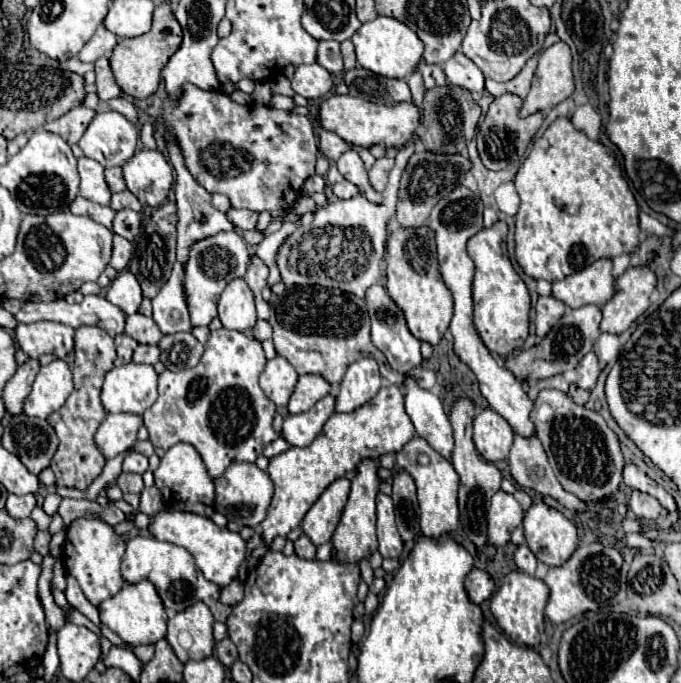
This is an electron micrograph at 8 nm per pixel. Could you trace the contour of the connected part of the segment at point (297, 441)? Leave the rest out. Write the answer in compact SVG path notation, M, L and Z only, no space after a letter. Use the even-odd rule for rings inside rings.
M327 394L311 410L301 414L289 414L283 422L281 436L293 446L301 446L301 448L309 446L319 436L323 424L333 414L335 404L337 404L335 396Z

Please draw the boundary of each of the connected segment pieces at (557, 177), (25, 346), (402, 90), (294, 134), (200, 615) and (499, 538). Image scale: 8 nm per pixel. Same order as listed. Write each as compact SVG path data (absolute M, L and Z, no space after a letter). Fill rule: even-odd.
M559 116L545 130L545 134L533 142L527 160L517 170L513 182L521 198L519 212L515 214L515 258L527 276L549 282L563 280L599 258L629 254L639 246L639 208L613 150L601 142L589 140L585 132L577 130L569 118Z
M33 322L15 328L15 340L29 358L39 358L41 354L65 358L73 350L73 336L75 330L59 322Z
M361 66L345 72L345 84L351 96L363 96L375 104L399 104L411 100L411 90L405 80L389 80Z
M185 84L179 98L165 98L161 110L165 124L165 140L181 148L187 170L207 192L225 194L231 202L231 208L269 212L271 218L285 216L287 222L299 220L299 216L291 208L301 194L303 182L315 174L315 160L319 152L313 124L307 116L277 110L271 106L261 106L255 102L237 104L223 90L207 92L193 84Z
M195 602L193 606L173 614L167 622L167 640L181 662L187 660L203 660L211 656L215 640L213 640L213 614L203 602ZM181 630L187 630L193 636L191 648L181 648L177 634Z
M499 490L491 498L491 506L487 514L491 544L505 546L511 538L511 532L521 524L521 520L523 520L523 508L519 506L519 502L511 494Z

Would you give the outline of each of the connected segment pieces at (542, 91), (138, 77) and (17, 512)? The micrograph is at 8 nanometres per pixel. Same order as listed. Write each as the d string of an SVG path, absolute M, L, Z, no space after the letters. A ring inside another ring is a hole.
M555 42L541 52L539 64L531 82L531 92L527 94L521 116L531 112L545 112L559 102L563 102L573 92L573 70L571 70L571 50L565 42Z
M167 2L159 4L153 12L153 26L147 34L141 34L137 38L119 40L119 44L113 48L113 54L109 60L111 60L111 68L113 68L113 74L115 74L119 88L133 98L149 98L161 82L163 66L179 50L181 40L183 40L181 26L175 18L175 28L173 28L173 12L171 12L169 4Z
M9 494L7 498L7 512L15 518L27 518L35 508L35 494Z

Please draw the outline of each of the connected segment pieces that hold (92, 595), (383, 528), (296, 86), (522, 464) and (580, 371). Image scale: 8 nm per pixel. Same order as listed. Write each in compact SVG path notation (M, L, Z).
M83 516L71 522L63 546L63 564L67 568L67 574L71 574L79 582L85 598L93 606L99 606L103 600L115 596L123 588L125 580L119 572L123 554L125 554L125 542L121 540L121 536L115 534L115 530L107 522L95 516Z
M383 492L377 494L377 540L383 558L399 558L403 552L401 536L395 528L393 502Z
M301 64L295 68L295 74L291 78L291 86L297 94L305 96L305 98L323 98L325 94L329 94L333 90L333 76L315 64Z
M523 436L515 438L509 454L509 466L511 466L511 476L517 480L519 486L533 488L539 494L547 494L555 498L567 510L573 512L587 510L587 504L583 500L561 488L559 480L555 478L547 462L545 450L535 436L531 440L523 440Z
M593 352L585 354L581 358L581 362L577 364L577 386L585 388L585 390L591 390L597 382L599 372L601 372L601 368L597 364L597 356Z

